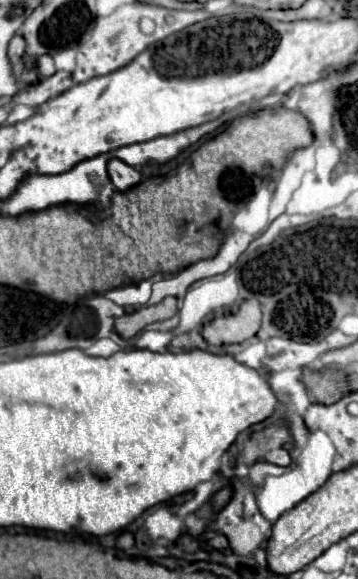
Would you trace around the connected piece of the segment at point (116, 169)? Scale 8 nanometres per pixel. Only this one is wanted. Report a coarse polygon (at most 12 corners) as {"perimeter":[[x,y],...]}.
{"perimeter":[[113,158],[109,178],[119,192],[143,180],[141,172]]}

